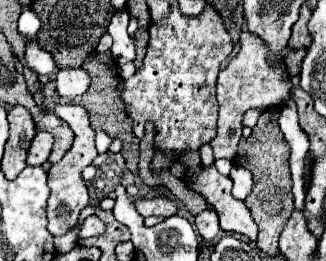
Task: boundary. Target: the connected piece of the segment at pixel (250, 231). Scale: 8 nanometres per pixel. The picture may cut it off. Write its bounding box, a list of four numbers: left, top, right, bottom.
[182,165,258,241]

